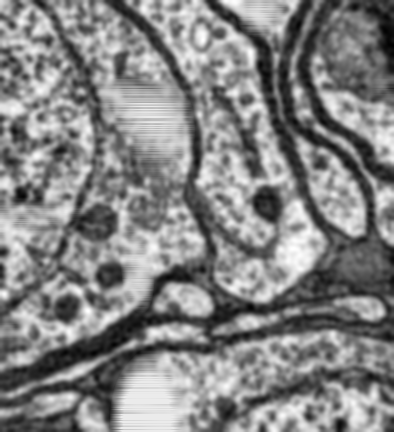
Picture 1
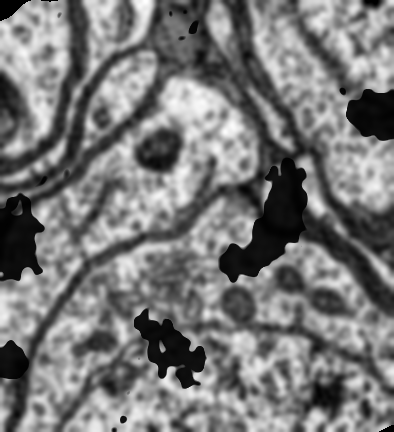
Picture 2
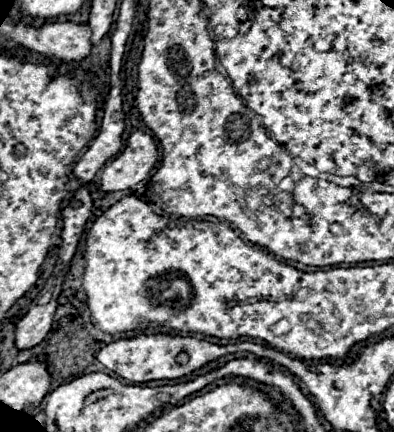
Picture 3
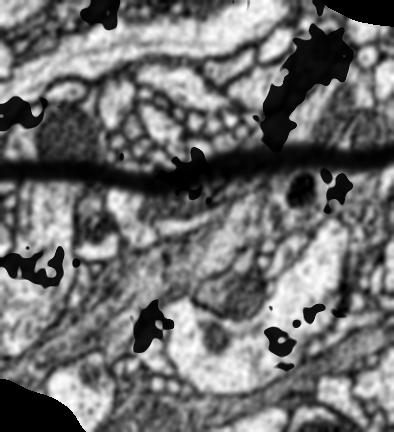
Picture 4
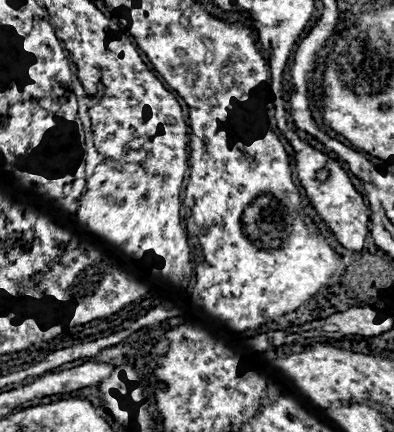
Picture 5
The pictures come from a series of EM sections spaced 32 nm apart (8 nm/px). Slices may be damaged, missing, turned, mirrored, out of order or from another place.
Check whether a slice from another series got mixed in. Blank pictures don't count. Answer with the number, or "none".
4

